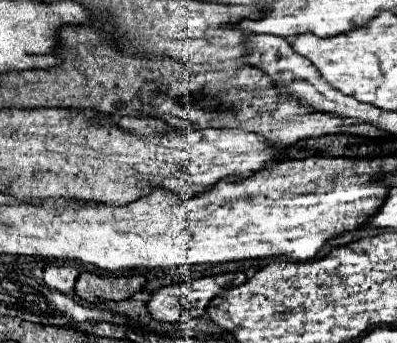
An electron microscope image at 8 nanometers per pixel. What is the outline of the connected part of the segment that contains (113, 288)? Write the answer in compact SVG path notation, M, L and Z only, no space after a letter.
M81 273L75 281L75 293L89 303L95 301L123 301L141 291L145 283L137 277L101 277L95 273Z

